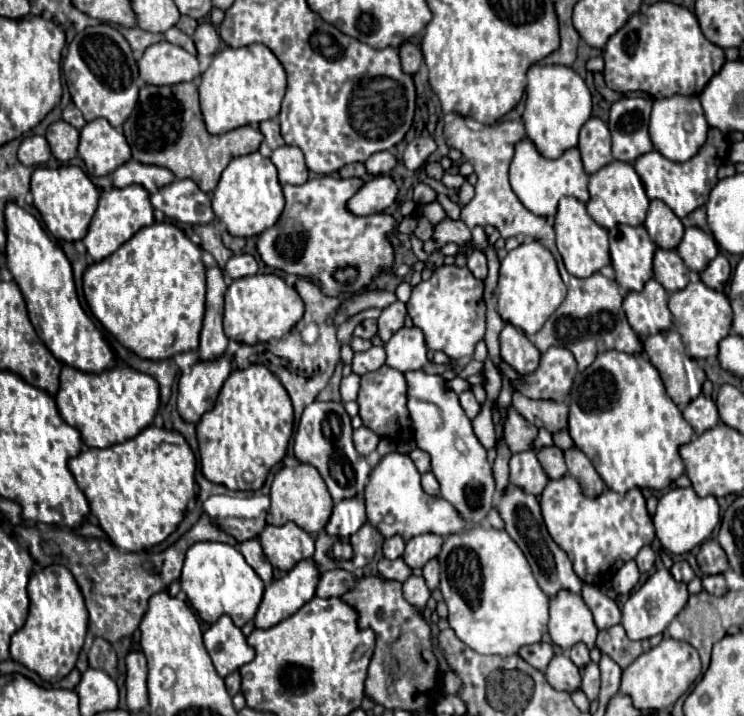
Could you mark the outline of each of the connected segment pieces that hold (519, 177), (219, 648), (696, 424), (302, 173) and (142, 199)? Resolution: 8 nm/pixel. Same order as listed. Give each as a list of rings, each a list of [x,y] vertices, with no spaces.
[[[528,137],[516,143],[514,159],[510,163],[510,185],[522,205],[540,217],[556,215],[558,201],[564,195],[572,195],[582,203],[588,201],[588,179],[578,149],[572,147],[566,149],[558,159],[548,159],[536,149],[536,145]]]
[[[222,615],[206,629],[204,645],[220,677],[226,677],[254,659],[254,649],[246,643],[244,633],[232,623],[228,615]]]
[[[698,395],[694,401],[690,401],[684,407],[684,419],[690,423],[690,427],[696,431],[696,435],[702,435],[706,429],[714,427],[718,423],[718,409],[712,397]]]
[[[292,145],[278,147],[270,159],[278,169],[278,179],[282,185],[286,185],[286,183],[302,185],[308,179],[308,167],[306,167],[304,155],[298,147],[292,147]]]
[[[128,185],[128,187],[112,187],[100,195],[98,209],[92,217],[86,237],[82,239],[90,257],[94,261],[102,261],[104,257],[112,255],[124,241],[128,241],[138,229],[154,223],[154,209],[150,205],[150,193],[142,185]]]

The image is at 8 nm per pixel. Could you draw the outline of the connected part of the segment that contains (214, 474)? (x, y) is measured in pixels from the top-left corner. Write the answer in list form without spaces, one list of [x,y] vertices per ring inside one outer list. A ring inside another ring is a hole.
[[[250,365],[248,369],[232,371],[220,389],[214,409],[206,411],[196,425],[204,477],[212,483],[226,485],[228,489],[260,489],[270,469],[286,455],[294,429],[292,423],[292,401],[268,367]],[[248,471],[254,475],[254,481],[244,479],[244,473]]]

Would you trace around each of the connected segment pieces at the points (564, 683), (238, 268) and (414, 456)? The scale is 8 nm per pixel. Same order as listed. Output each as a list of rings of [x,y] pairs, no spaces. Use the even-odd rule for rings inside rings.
[[[564,653],[552,657],[544,675],[548,677],[548,683],[558,691],[568,691],[570,693],[570,691],[580,687],[580,669]]]
[[[248,253],[232,255],[230,261],[226,263],[224,271],[232,279],[240,279],[240,277],[246,277],[246,275],[254,275],[254,273],[258,273],[258,261],[252,255],[248,255]]]
[[[414,449],[414,451],[410,451],[408,457],[414,461],[414,465],[416,465],[416,469],[418,469],[420,473],[430,471],[430,457],[428,457],[428,453],[424,453],[422,449]]]

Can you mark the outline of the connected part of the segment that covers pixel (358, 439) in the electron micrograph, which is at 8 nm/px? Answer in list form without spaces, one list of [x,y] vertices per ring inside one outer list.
[[[360,427],[360,429],[354,431],[354,447],[356,447],[358,453],[362,453],[362,455],[372,453],[372,451],[376,449],[378,441],[380,441],[378,435],[372,433],[368,427]]]

